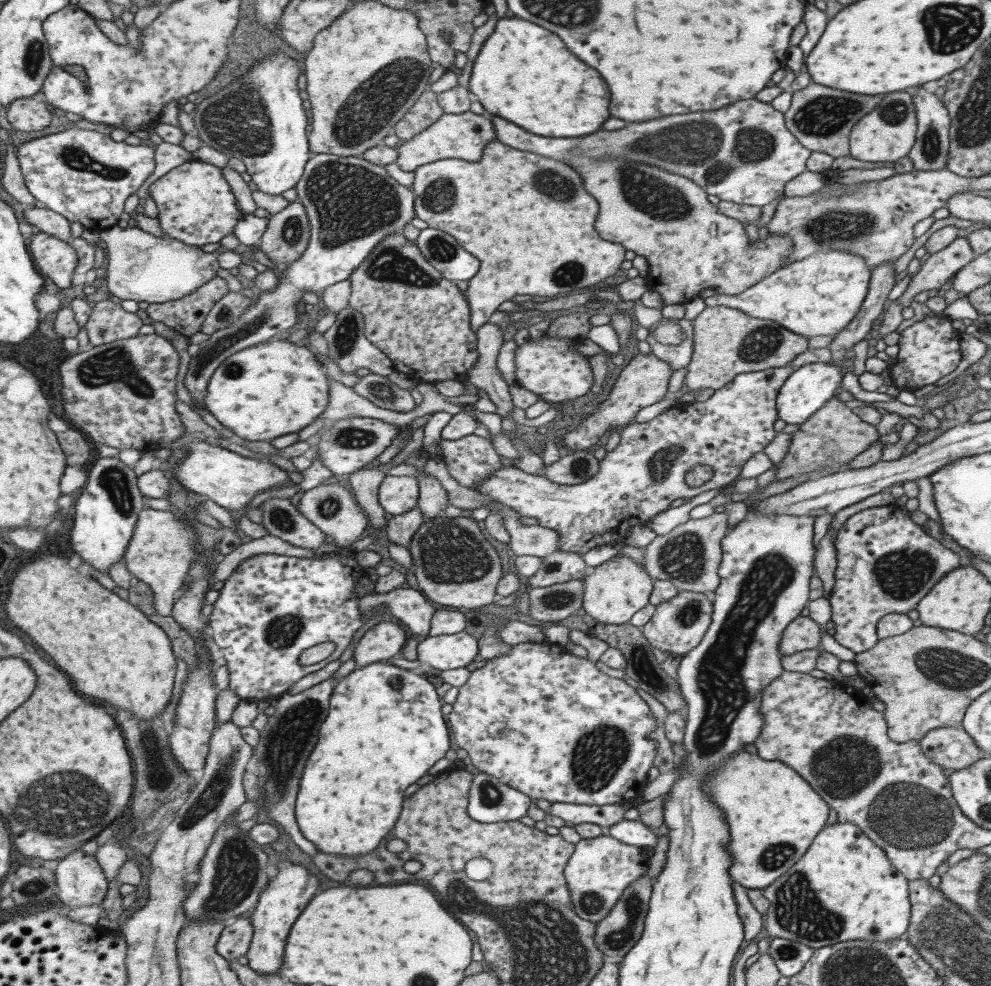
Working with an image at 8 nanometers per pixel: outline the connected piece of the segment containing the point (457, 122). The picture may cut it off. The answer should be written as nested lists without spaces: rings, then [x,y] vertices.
[[[465,111],[461,114],[443,113],[433,124],[418,132],[395,150],[397,158],[395,164],[404,172],[414,172],[418,166],[435,160],[459,158],[467,162],[477,162],[481,158],[482,150],[488,142],[496,139],[496,134],[486,113],[475,114]]]

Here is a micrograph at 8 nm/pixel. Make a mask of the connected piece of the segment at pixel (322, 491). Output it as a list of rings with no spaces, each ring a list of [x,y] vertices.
[[[339,483],[317,485],[304,491],[298,504],[297,512],[316,526],[321,533],[331,536],[336,546],[340,548],[355,542],[366,526],[367,517],[361,513],[361,509],[349,495],[349,491]]]

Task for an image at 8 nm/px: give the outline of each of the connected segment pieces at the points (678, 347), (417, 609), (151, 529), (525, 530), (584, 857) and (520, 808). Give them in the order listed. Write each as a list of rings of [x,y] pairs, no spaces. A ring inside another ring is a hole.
[[[681,318],[671,321],[677,330],[683,332],[683,338],[677,344],[660,344],[651,339],[651,347],[646,340],[638,340],[638,353],[653,353],[657,358],[663,359],[663,362],[669,364],[672,368],[671,372],[679,370],[679,368],[687,367],[693,348],[693,331],[692,322]]]
[[[397,587],[386,593],[371,593],[357,601],[357,608],[360,612],[366,612],[382,602],[388,606],[392,619],[397,621],[407,632],[416,636],[428,634],[435,608],[421,593],[409,587],[406,589]]]
[[[145,507],[138,515],[131,538],[123,553],[122,560],[133,580],[147,585],[152,592],[155,612],[170,616],[173,601],[179,587],[186,579],[189,565],[199,547],[196,529],[180,522],[165,510],[151,510]]]
[[[491,500],[484,506],[489,508],[489,514],[498,514],[500,524],[508,532],[510,539],[506,544],[519,556],[537,556],[543,558],[558,550],[558,534],[550,528],[541,525],[519,525],[521,515],[517,515],[513,509],[505,507],[499,502]]]
[[[609,834],[580,839],[574,844],[563,870],[575,916],[595,924],[605,918],[625,888],[647,873],[649,859],[650,854],[645,848],[623,844]]]
[[[476,771],[467,791],[466,813],[478,823],[518,821],[531,803],[530,798],[517,789]]]

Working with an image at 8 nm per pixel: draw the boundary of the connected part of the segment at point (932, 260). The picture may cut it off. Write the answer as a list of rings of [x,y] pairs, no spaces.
[[[957,237],[945,248],[925,256],[919,270],[910,278],[903,293],[896,298],[902,308],[909,307],[912,298],[924,290],[945,288],[947,281],[975,257],[965,237]]]

